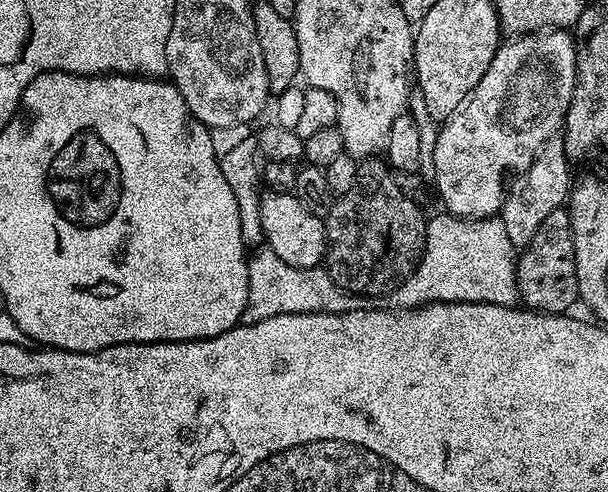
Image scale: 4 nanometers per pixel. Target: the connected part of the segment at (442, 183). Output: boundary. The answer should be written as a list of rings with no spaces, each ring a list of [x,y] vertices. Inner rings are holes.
[[[567,28],[538,29],[535,33],[516,35],[505,40],[494,55],[490,67],[486,67],[486,75],[478,79],[458,111],[454,111],[454,115],[447,117],[439,126],[433,159],[436,193],[444,204],[441,206],[453,217],[497,216],[506,196],[504,176],[508,169],[528,169],[536,152],[561,132],[564,116],[574,95],[575,82],[576,41]]]

